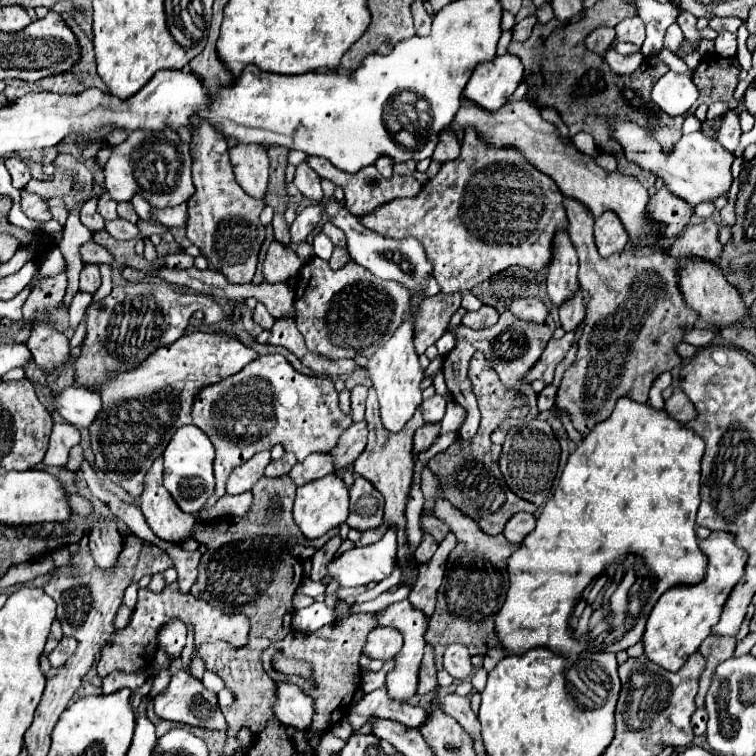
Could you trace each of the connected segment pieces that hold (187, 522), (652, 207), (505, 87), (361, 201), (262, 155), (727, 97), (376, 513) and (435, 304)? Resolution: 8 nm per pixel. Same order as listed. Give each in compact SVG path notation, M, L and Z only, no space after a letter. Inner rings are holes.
M162 457L154 461L144 479L144 493L140 497L140 509L148 527L164 541L180 545L194 537L194 517L176 509L170 493L162 485Z
M666 187L658 189L654 197L648 201L648 217L660 225L660 239L676 237L690 223L692 205L674 197Z
M500 55L494 57L488 63L480 63L476 67L476 71L472 73L466 89L464 89L464 97L468 101L472 101L474 105L486 109L486 111L498 111L504 103L510 101L510 95L516 91L516 87L524 81L524 65L516 55Z
M308 157L306 161L308 161L308 165L310 165L322 179L328 179L328 181L332 181L334 185L340 185L340 187L344 189L344 205L346 205L346 209L348 209L354 217L364 217L364 215L372 213L374 209L378 209L380 205L386 205L388 201L394 201L394 199L398 199L398 197L414 197L414 195L418 195L418 191L420 191L420 183L418 183L414 177L398 177L398 175L394 175L394 177L388 181L388 179L384 179L384 177L378 173L378 169L376 169L374 165L362 169L362 171L356 173L356 175L348 175L348 173L336 169L330 161L326 161L326 159L322 159L322 157Z
M236 145L230 149L230 163L234 167L240 187L256 199L264 199L268 189L268 155L262 145Z
M706 53L692 73L700 97L708 101L724 101L728 109L738 107L738 99L734 99L738 75L740 75L738 59L736 57L724 59L718 53Z
M358 477L350 489L350 517L346 525L356 531L378 529L382 523L382 509L384 497L372 489L364 477Z
M438 293L416 305L414 345L418 355L422 355L430 345L434 345L446 333L450 317L460 309L460 299L462 299L460 293L452 295Z

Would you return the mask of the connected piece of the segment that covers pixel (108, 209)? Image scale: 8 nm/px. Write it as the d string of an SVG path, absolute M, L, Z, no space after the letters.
M108 192L103 193L99 197L97 211L105 221L118 218L117 202L114 202Z

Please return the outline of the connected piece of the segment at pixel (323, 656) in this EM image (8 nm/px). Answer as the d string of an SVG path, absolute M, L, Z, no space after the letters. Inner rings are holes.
M360 613L360 615L352 615L340 621L334 621L334 625L324 625L322 629L314 631L314 633L300 633L300 631L290 631L286 639L278 641L275 647L267 648L262 656L261 661L267 674L274 681L286 681L296 683L306 695L310 695L314 699L314 717L312 717L312 725L308 727L308 733L316 733L322 735L324 731L328 731L332 725L336 725L350 709L350 701L354 697L354 693L360 687L360 651L364 647L366 635L376 627L374 615L372 613ZM276 653L284 653L290 657L298 657L304 661L310 661L314 667L314 677L316 677L316 685L312 687L308 681L304 681L302 677L295 675L284 675L276 671L271 664L272 657Z

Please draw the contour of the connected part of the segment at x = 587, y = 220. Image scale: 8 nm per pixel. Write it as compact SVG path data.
M566 199L566 215L568 215L568 235L580 257L578 281L584 295L588 295L588 305L586 305L586 319L584 319L586 325L582 337L578 339L578 353L574 363L564 371L556 395L556 407L560 411L566 411L570 415L574 429L582 437L586 437L594 425L610 417L620 397L646 403L648 389L654 383L654 379L660 373L672 371L682 363L682 359L674 353L674 345L680 343L684 335L684 329L680 325L688 325L688 327L694 325L698 313L694 309L688 309L688 305L684 305L684 297L680 293L678 277L676 277L680 265L674 259L662 253L654 253L650 249L636 255L628 249L624 253L602 259L594 245L594 235L592 235L594 217L588 213L588 209L574 199Z

